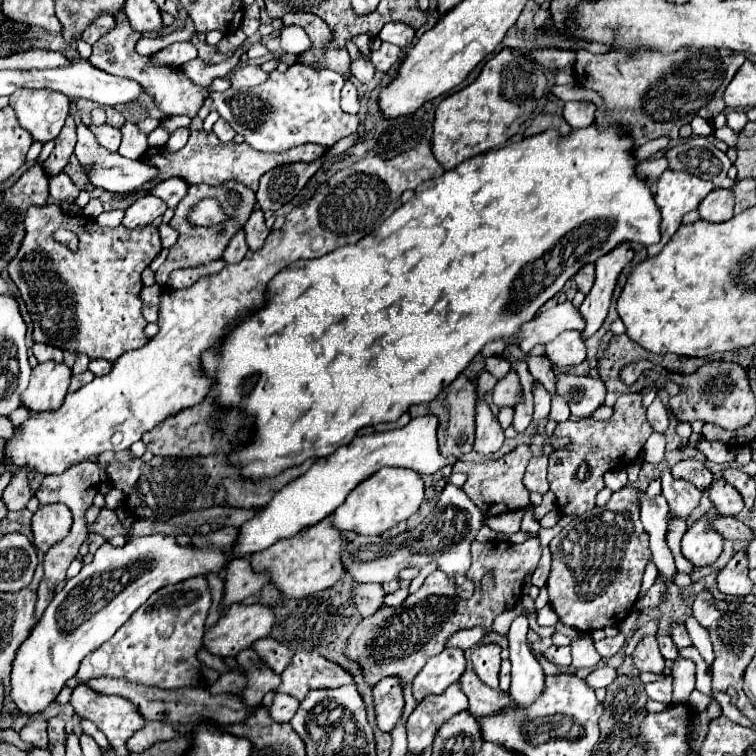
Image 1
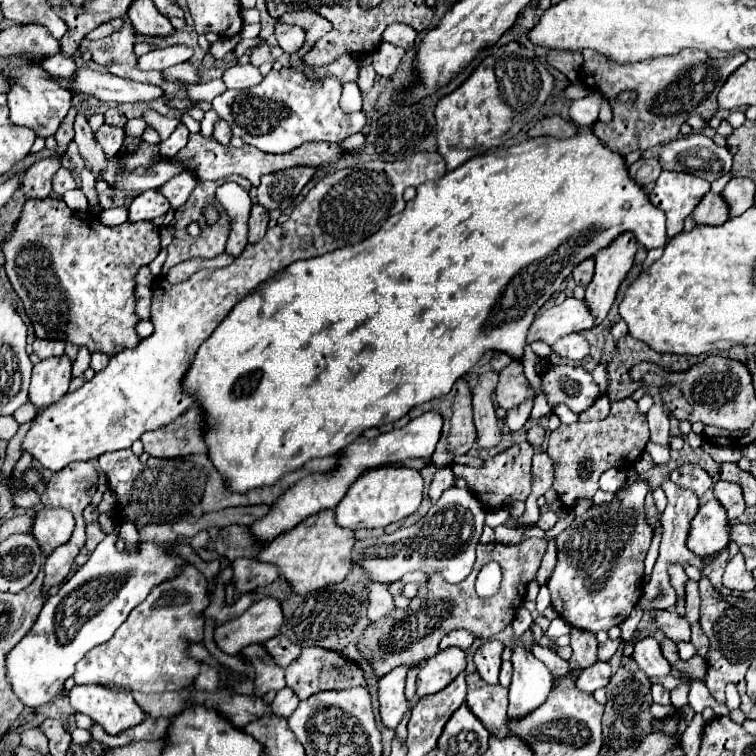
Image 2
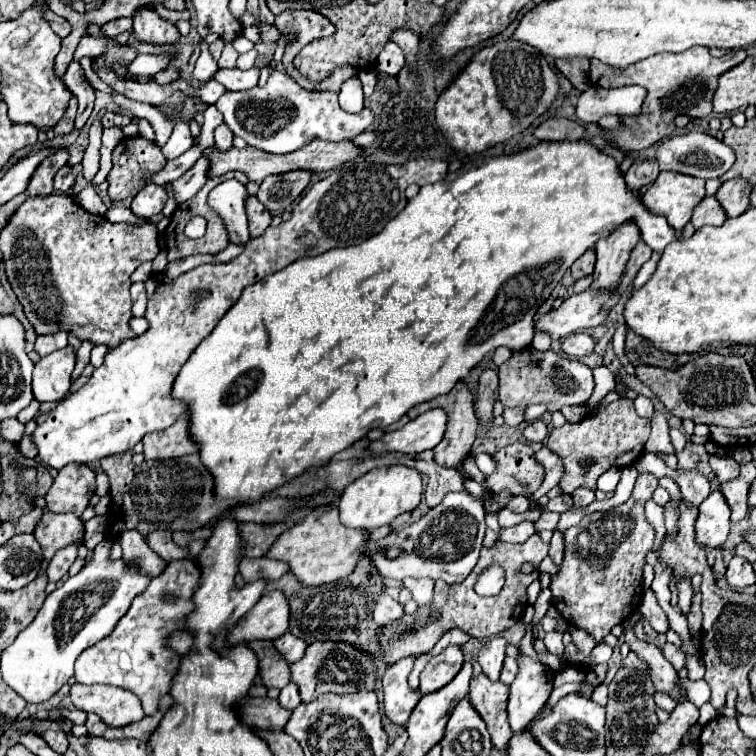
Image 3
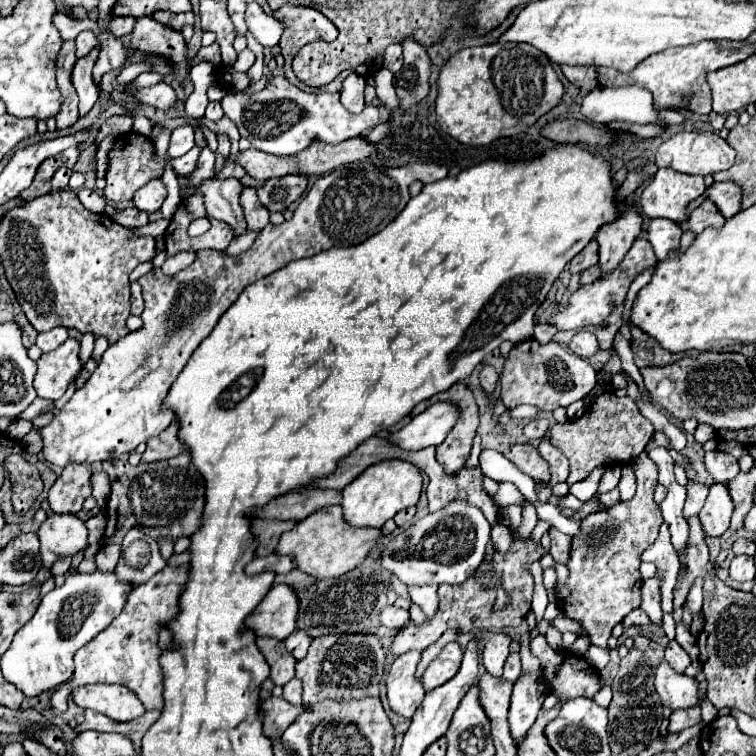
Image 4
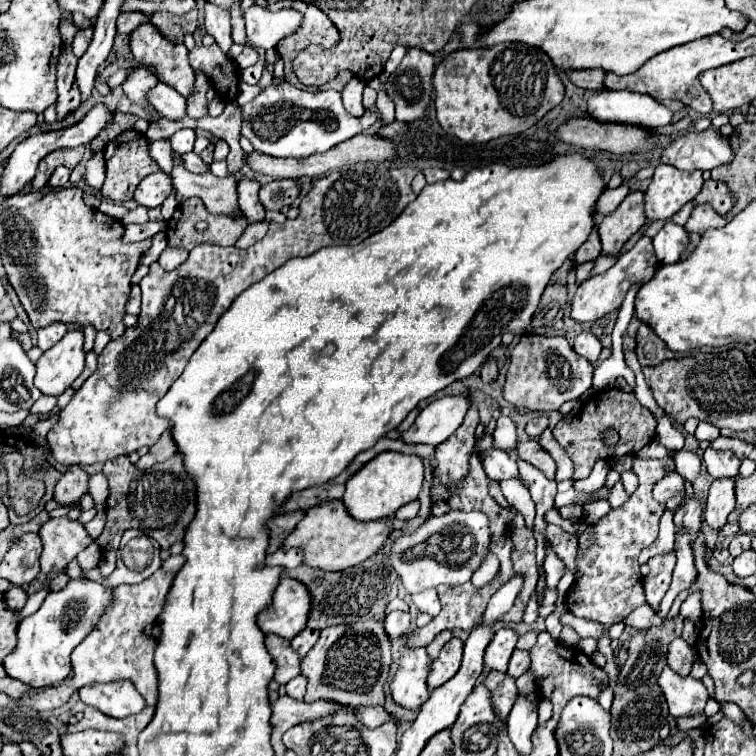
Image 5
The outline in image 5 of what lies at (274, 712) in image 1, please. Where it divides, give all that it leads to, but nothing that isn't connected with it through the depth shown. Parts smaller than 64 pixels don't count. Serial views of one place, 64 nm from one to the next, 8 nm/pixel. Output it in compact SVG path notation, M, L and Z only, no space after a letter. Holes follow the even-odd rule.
M296 676L292 678L288 684L286 684L286 694L290 698L296 698L296 700L302 700L304 698L304 692L306 692L306 680L302 676Z

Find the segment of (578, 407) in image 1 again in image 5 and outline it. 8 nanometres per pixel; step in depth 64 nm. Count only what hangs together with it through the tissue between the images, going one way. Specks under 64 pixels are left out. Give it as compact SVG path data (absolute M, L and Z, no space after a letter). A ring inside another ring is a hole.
M524 334L510 350L510 364L504 384L504 400L512 406L526 406L532 412L558 410L568 400L578 400L592 386L594 366L572 352L564 336Z

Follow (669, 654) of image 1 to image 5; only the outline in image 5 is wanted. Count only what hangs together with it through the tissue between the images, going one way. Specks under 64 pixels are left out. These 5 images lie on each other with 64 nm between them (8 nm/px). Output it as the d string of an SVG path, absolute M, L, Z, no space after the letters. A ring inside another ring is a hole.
M676 638L674 642L670 642L666 660L668 660L668 666L674 672L678 672L680 676L688 676L690 674L690 668L692 668L696 658L698 656L694 654L694 650L690 650L690 646L682 638Z

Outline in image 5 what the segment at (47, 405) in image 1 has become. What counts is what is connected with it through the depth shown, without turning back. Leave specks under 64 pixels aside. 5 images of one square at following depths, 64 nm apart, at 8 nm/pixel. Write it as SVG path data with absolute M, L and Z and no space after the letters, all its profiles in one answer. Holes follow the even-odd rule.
M70 330L54 348L46 350L36 362L34 386L48 396L60 396L84 370L84 336Z

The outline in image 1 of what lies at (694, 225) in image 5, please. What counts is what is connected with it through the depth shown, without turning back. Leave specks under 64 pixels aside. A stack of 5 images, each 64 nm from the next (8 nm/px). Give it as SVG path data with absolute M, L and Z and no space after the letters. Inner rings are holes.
M712 190L698 206L700 218L708 222L726 222L734 216L732 190Z

